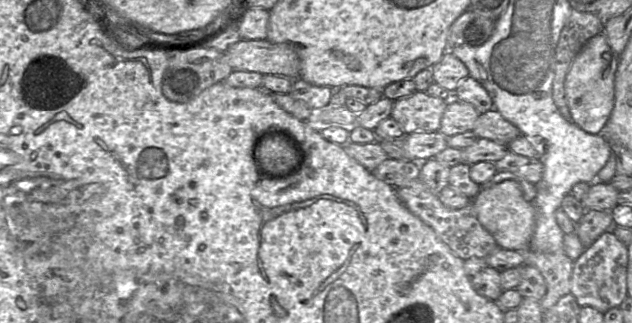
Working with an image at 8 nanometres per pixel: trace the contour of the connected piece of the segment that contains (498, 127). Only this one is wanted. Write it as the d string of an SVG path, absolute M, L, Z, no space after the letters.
M495 109L480 114L472 131L479 139L488 139L503 145L508 145L522 135L516 126Z

